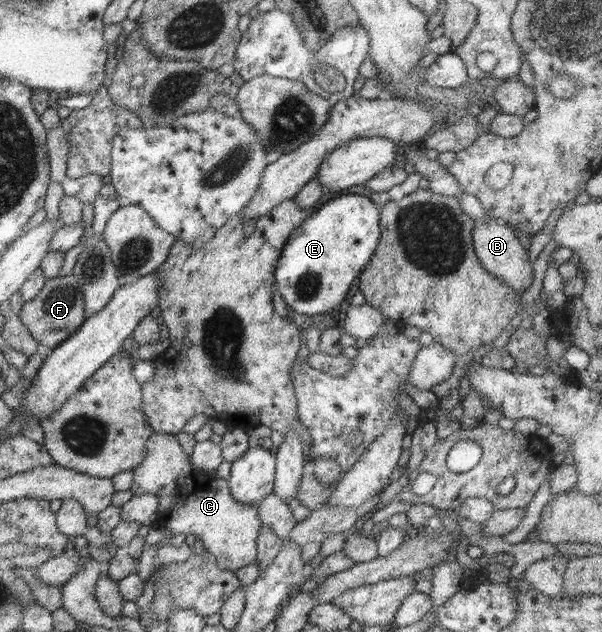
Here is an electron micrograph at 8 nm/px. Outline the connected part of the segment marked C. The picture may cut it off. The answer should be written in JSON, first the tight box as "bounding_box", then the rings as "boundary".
{"bounding_box":[129,433,263,571],"boundary":[[[154,433],[150,436],[146,449],[148,449],[148,456],[144,457],[142,464],[131,470],[133,482],[129,490],[133,495],[150,493],[158,496],[158,515],[164,518],[162,526],[167,528],[172,536],[194,534],[214,555],[220,568],[237,571],[239,568],[246,568],[254,562],[257,557],[257,538],[263,526],[258,517],[257,506],[236,502],[231,493],[229,482],[219,478],[215,471],[196,470],[192,466],[188,454],[178,443],[176,436]]]}

